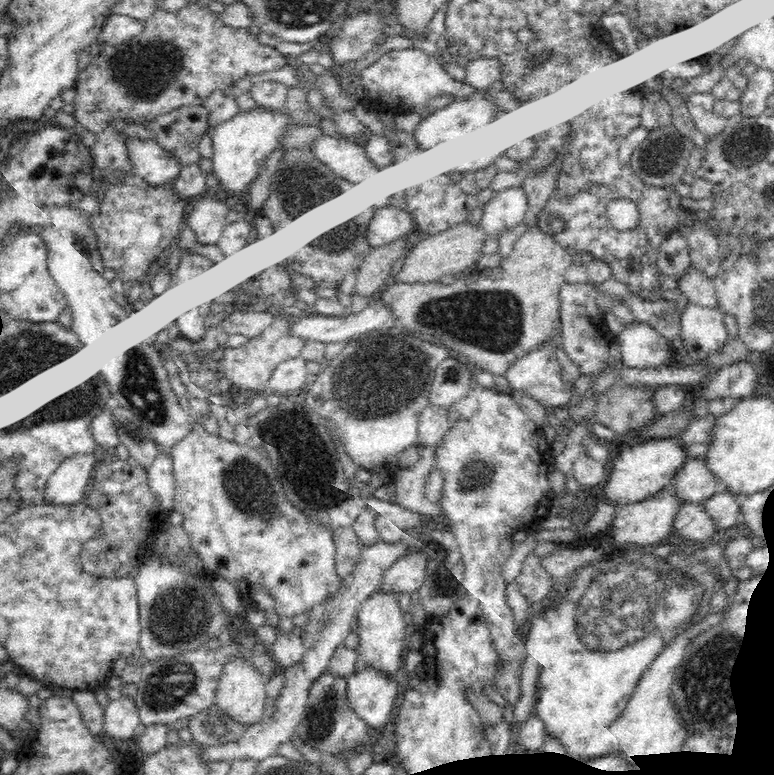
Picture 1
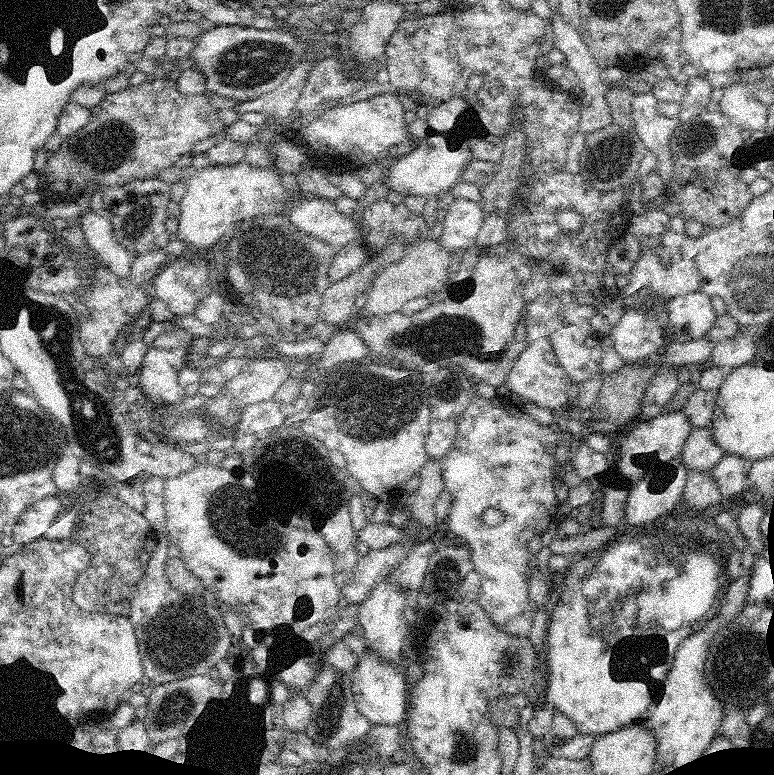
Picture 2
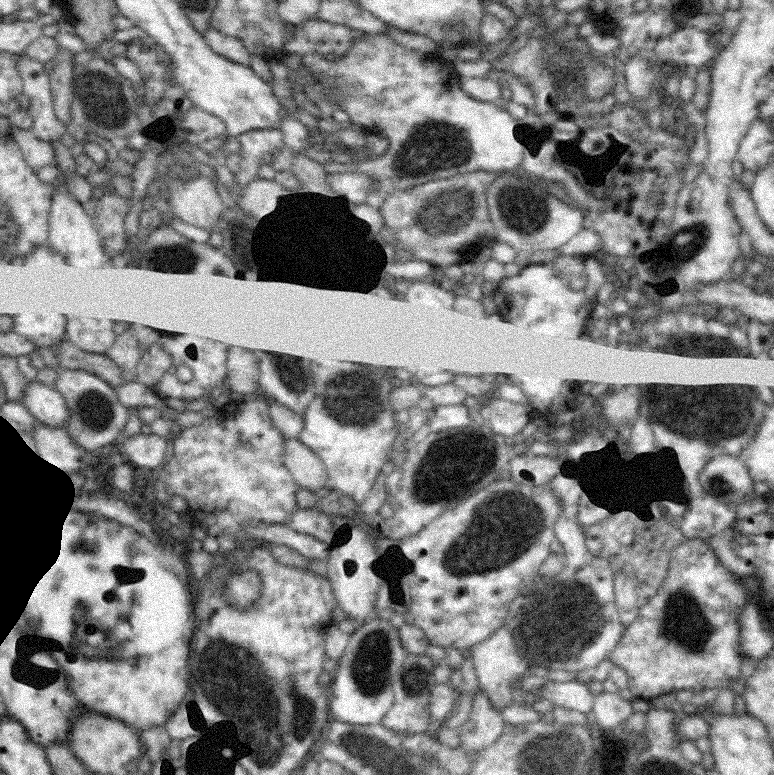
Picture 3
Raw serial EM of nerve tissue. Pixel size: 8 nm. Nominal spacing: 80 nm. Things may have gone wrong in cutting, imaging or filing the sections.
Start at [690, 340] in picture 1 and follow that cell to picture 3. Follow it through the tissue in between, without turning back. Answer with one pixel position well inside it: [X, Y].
[40, 321]

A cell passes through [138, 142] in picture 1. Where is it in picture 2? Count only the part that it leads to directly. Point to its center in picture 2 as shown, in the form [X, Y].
[97, 229]

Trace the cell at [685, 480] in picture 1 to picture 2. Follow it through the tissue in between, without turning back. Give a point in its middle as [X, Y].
[700, 452]

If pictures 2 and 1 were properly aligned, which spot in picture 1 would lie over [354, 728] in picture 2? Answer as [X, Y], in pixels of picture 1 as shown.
[348, 722]

